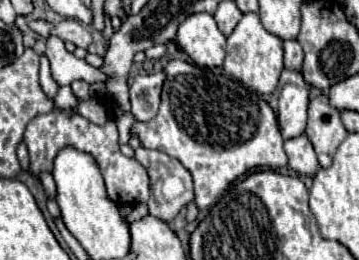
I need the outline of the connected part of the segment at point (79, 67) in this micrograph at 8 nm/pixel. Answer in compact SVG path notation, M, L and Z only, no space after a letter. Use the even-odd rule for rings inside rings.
M57 35L47 37L45 55L49 57L53 79L59 85L69 85L75 79L83 79L87 83L105 81L105 75L97 67L91 67L83 59L77 59L73 53L69 53L65 49L65 41L61 37L57 37Z

